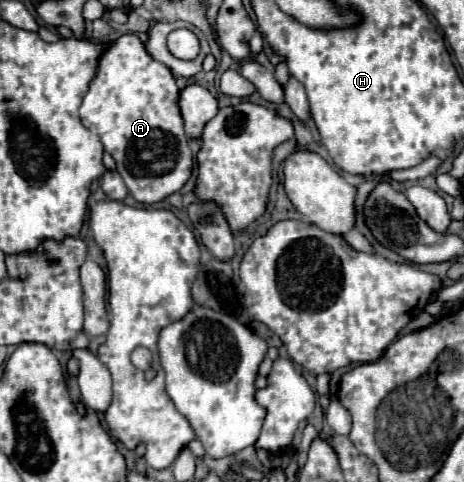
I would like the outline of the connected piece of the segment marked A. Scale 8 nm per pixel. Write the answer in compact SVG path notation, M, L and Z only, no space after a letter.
M121 35L101 55L97 75L79 107L79 117L89 131L99 135L105 151L113 155L117 173L123 177L135 201L145 205L159 203L171 193L177 193L193 175L193 155L183 131L183 117L179 113L179 87L173 73L147 55L145 45L137 35Z

